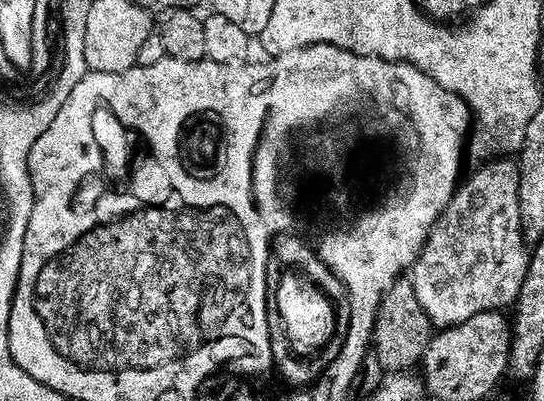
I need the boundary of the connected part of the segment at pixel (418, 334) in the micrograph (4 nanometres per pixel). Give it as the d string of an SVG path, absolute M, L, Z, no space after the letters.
M397 280L392 287L382 296L381 302L376 309L376 319L372 325L371 349L378 356L382 368L386 372L408 372L413 369L412 365L419 363L423 359L426 348L430 344L434 333L434 327L422 304L418 302L418 296L414 294L411 281Z

